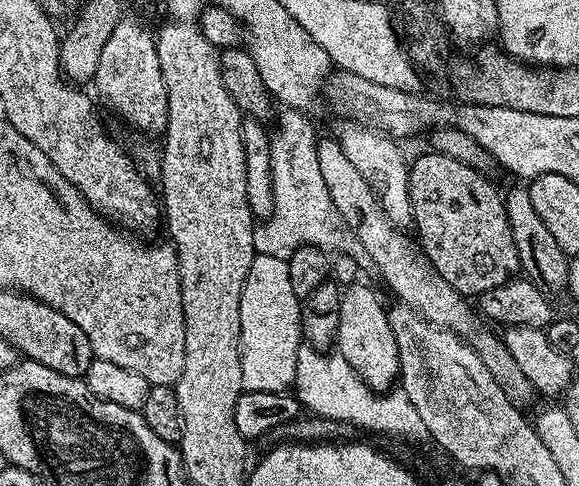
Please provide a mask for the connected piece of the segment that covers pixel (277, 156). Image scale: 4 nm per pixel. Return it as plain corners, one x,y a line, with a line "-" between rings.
285,107
282,112
270,142
273,210
267,219
255,225
255,253
286,261
300,246
316,246
328,256
351,257
356,260
359,271
373,273
375,262
369,257
359,236
340,218
328,194
316,153
319,139
313,124
299,109

